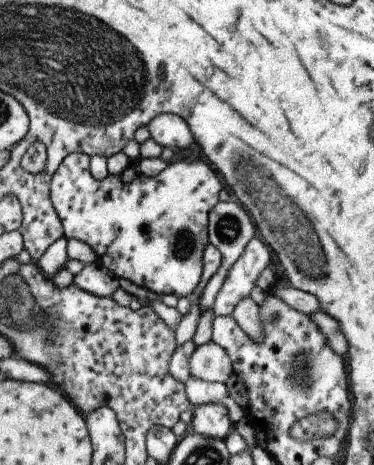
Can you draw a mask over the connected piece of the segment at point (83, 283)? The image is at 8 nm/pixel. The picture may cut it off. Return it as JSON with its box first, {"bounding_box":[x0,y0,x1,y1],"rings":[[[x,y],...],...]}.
{"bounding_box":[73,262,119,298],"rings":[[[99,262],[87,264],[79,274],[73,276],[73,284],[85,292],[91,292],[99,298],[111,298],[113,292],[119,288],[119,278],[115,278],[107,268]]]}

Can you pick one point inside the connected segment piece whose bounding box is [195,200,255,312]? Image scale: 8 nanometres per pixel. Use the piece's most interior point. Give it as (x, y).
(230, 228)

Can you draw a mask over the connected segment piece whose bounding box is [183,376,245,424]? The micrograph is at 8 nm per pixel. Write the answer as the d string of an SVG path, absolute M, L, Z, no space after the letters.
M189 376L189 380L183 384L183 390L185 390L191 406L207 406L207 404L225 406L229 420L233 424L241 422L245 416L241 404L229 394L229 388L223 382L205 382L205 380Z

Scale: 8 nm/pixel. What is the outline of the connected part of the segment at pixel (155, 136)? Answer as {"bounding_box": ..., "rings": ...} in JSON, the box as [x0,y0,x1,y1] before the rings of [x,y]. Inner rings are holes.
{"bounding_box":[147,112,193,150],"rings":[[[161,112],[147,124],[147,130],[151,140],[155,140],[161,148],[179,150],[179,148],[187,148],[193,142],[187,124],[175,114]]]}

